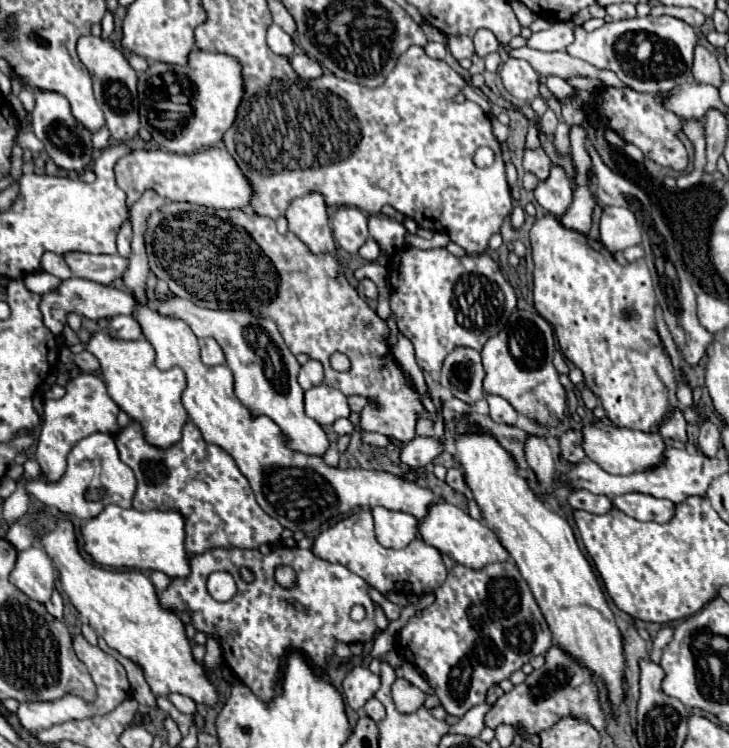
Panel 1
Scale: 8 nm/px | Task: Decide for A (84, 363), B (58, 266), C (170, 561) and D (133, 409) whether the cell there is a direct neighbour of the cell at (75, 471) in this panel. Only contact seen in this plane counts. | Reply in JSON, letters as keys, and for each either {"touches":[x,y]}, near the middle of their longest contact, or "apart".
{"A":"apart","B":"apart","C":{"touches":[108,505]},"D":"apart"}

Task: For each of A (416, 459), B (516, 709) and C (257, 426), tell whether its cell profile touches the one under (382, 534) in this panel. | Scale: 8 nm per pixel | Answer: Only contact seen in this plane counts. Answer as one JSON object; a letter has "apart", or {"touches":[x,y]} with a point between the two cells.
{"A":"apart","B":"apart","C":{"touches":[396,510]}}

